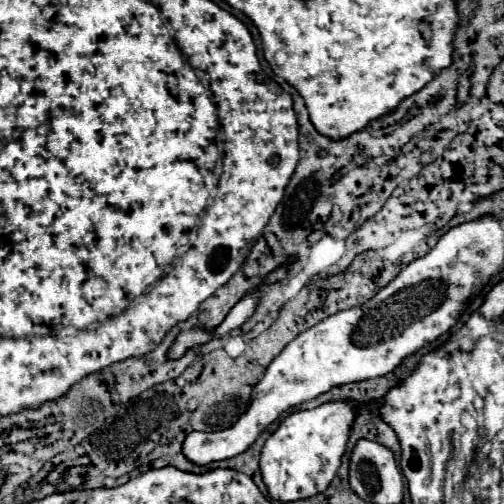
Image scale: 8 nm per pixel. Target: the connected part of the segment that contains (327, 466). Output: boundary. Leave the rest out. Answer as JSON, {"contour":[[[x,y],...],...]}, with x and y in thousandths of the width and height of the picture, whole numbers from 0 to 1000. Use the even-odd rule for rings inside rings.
{"contour":[[[639,800],[627,812],[583,815],[567,831],[560,831],[560,839],[532,867],[532,875],[524,879],[520,899],[516,899],[520,950],[524,950],[540,990],[571,998],[571,994],[611,990],[627,978],[647,974],[647,966],[663,950],[663,942],[675,927],[675,915],[679,915],[679,903],[687,895],[690,855],[698,855],[698,823],[706,823],[706,808],[698,808],[698,800]]]}

